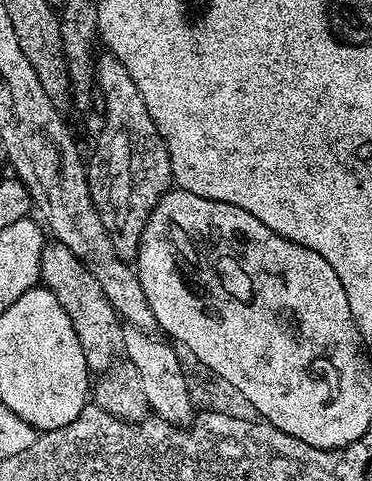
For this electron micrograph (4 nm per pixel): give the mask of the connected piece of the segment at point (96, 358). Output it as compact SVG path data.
M58 242L46 243L41 252L40 283L59 298L59 306L67 310L71 318L71 326L75 326L75 334L79 334L79 346L83 346L83 358L87 358L90 373L104 374L109 367L118 363L125 350L125 328L117 311L107 302L107 294L103 294L103 286L95 282L95 274L87 270L67 246Z

